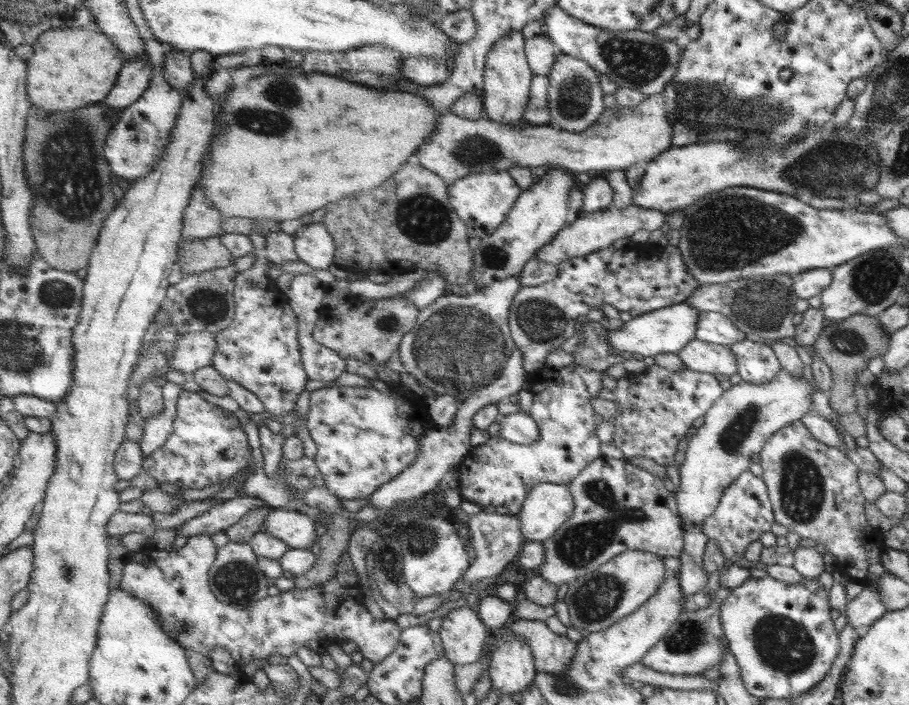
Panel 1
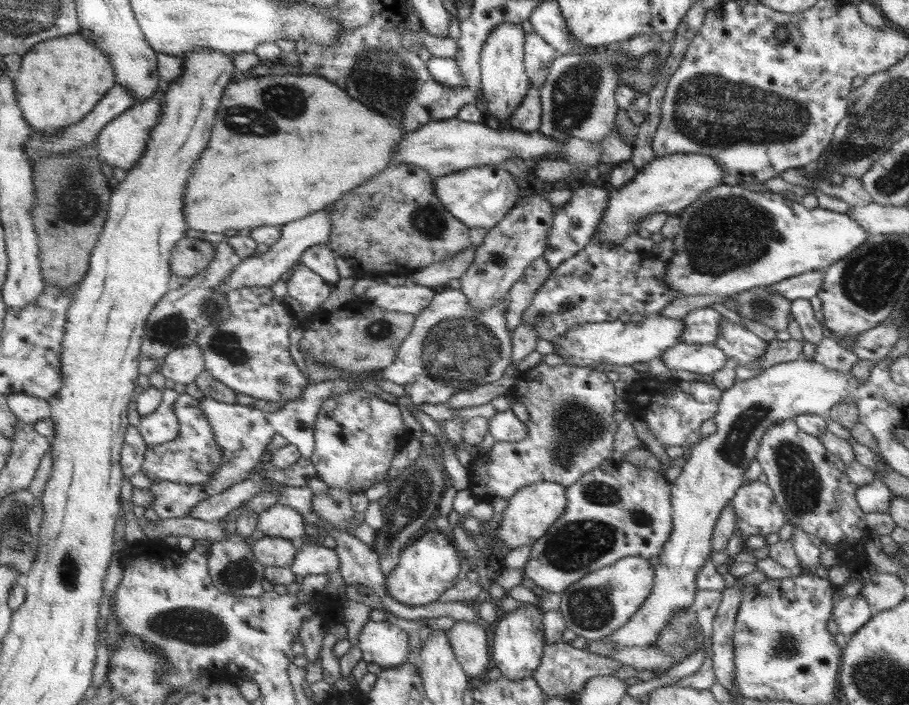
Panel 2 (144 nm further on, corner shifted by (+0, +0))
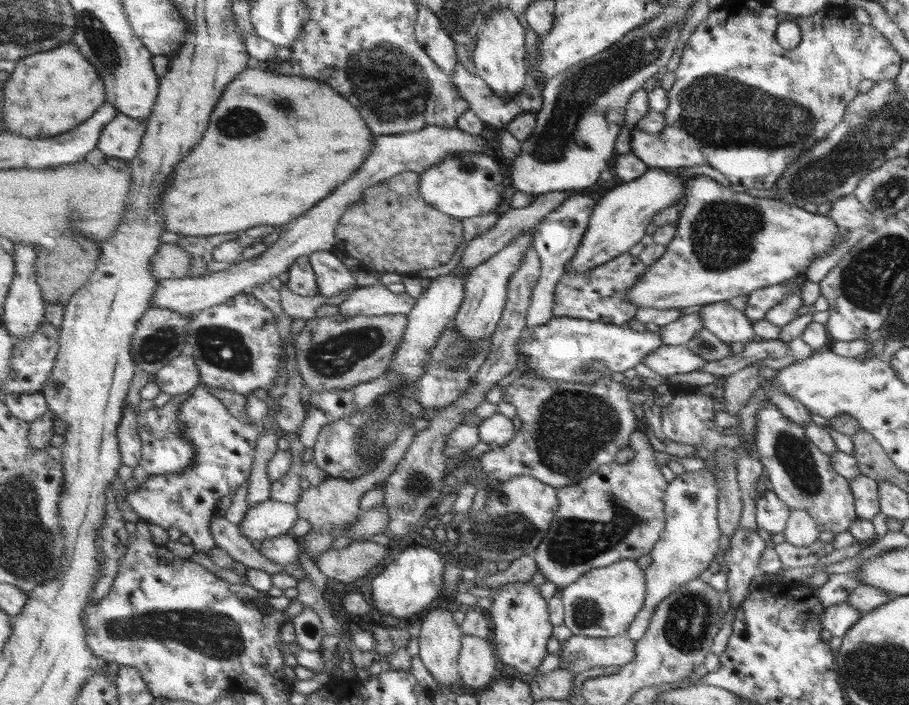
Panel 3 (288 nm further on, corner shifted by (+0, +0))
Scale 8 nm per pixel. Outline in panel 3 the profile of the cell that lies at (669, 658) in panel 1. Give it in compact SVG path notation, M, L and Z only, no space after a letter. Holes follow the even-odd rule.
M619 634L615 638L571 636L567 642L563 642L563 646L565 650L561 666L575 674L591 668L621 668L635 660L635 640L631 640L627 634Z

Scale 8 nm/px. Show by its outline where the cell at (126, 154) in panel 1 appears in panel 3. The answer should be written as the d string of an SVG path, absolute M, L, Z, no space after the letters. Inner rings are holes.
M119 114L109 126L105 126L99 150L107 158L125 160L129 164L141 154L147 130L147 118L129 118L127 114Z

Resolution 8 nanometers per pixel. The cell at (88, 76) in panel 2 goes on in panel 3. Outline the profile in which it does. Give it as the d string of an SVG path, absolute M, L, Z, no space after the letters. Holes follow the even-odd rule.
M73 42L19 60L17 70L3 90L3 114L9 122L11 134L29 138L47 138L69 132L71 128L89 122L89 118L93 118L93 114L97 114L97 110L109 100L109 90L101 72L97 72L97 68L85 58L85 52Z

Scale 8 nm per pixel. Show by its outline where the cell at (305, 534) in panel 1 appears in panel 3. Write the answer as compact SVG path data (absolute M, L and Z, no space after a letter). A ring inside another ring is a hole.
M267 500L261 506L255 506L247 512L245 522L241 524L247 538L265 542L277 536L287 536L299 520L299 510L295 504L283 504Z

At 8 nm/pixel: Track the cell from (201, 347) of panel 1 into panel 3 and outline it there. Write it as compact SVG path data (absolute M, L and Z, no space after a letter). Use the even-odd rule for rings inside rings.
M179 356L175 362L163 366L159 374L155 374L155 382L163 388L163 392L179 396L197 390L197 386L203 384L203 376L195 356Z

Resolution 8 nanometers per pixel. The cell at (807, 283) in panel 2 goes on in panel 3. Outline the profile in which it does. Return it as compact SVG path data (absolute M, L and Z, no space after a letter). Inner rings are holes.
M797 276L797 278L791 278L791 280L785 280L777 286L767 286L767 288L761 288L761 290L755 290L747 296L747 306L743 310L745 318L749 322L759 322L763 320L763 316L773 308L777 306L781 300L785 300L789 294L795 294L799 292L803 286L807 284L807 278L805 276Z

